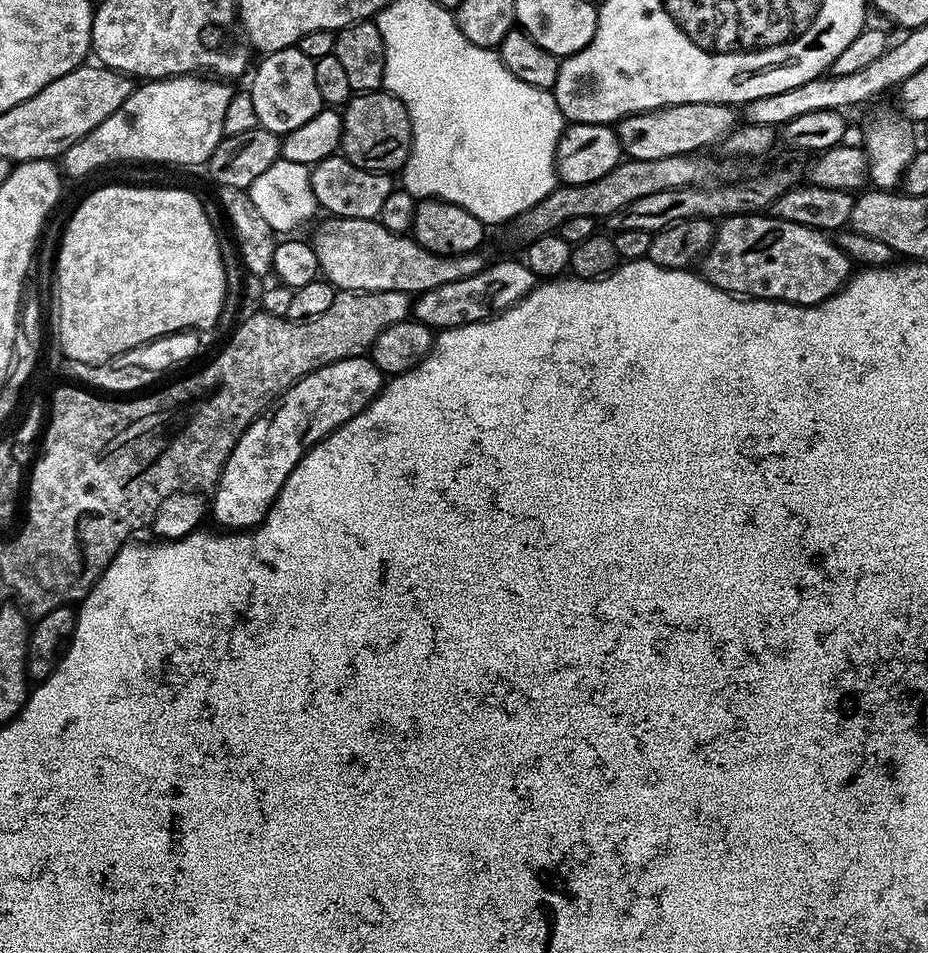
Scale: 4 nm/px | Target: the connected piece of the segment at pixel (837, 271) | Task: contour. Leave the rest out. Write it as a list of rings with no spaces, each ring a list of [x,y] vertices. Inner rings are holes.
[[[737,214],[723,217],[715,229],[715,239],[702,257],[702,275],[723,292],[741,298],[784,300],[787,304],[821,304],[839,292],[853,275],[854,265],[831,235],[810,226],[779,220],[771,214]]]

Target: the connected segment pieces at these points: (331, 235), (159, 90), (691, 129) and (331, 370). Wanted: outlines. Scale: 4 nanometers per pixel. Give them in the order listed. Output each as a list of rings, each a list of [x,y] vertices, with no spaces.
[[[328,218],[310,243],[316,249],[323,279],[341,292],[398,290],[421,294],[458,279],[470,278],[486,265],[479,251],[467,252],[465,256],[440,256],[426,250],[411,235],[387,229],[379,219]]]
[[[200,74],[169,76],[141,83],[132,91],[130,98],[126,98],[110,118],[106,118],[106,122],[64,151],[63,175],[88,176],[95,168],[111,160],[207,165],[218,142],[225,137],[222,118],[226,118],[226,105],[230,103],[233,91],[231,83]]]
[[[675,104],[669,108],[655,108],[653,112],[636,112],[615,125],[620,139],[620,151],[633,160],[687,156],[708,150],[711,144],[719,145],[728,133],[737,127],[738,112],[731,104]]]
[[[367,355],[347,356],[345,360],[330,362],[316,371],[297,380],[286,391],[279,394],[268,404],[260,417],[238,438],[234,450],[229,454],[219,482],[211,498],[210,516],[225,531],[247,531],[255,528],[264,520],[272,508],[278,491],[278,478],[288,476],[298,466],[309,448],[324,439],[340,425],[358,414],[374,399],[384,385],[384,375],[379,366]]]

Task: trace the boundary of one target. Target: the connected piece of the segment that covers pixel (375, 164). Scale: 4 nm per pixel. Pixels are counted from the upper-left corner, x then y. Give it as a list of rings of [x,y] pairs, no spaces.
[[[387,90],[361,92],[343,105],[340,148],[344,159],[371,172],[389,174],[403,169],[412,149],[412,123],[404,103]]]

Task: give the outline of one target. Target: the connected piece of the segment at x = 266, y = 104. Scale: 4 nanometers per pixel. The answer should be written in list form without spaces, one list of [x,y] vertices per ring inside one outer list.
[[[298,46],[267,53],[264,60],[251,73],[250,91],[254,98],[254,110],[258,113],[258,125],[277,134],[298,130],[318,114],[325,102],[318,94],[318,81],[314,78],[316,61],[306,58]]]

